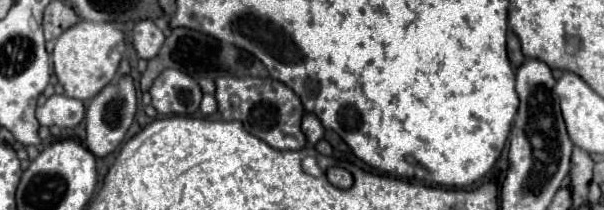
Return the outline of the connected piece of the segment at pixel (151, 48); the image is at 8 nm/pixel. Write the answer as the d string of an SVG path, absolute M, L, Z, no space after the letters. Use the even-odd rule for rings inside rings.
M151 19L139 21L133 27L133 45L137 49L137 55L145 61L153 59L159 53L163 41L165 41L163 31Z

